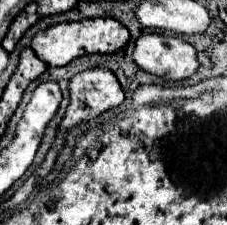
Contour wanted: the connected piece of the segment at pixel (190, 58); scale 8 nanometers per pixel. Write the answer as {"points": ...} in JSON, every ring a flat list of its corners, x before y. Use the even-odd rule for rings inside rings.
{"points":[[159,33,141,35,135,41,133,61,147,73,163,77,167,81,187,79,199,67,193,45,175,35]]}

